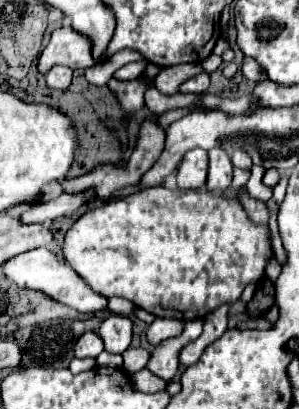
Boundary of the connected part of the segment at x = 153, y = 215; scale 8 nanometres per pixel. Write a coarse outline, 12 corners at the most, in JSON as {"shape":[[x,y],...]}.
{"shape":[[164,186],[64,236],[96,292],[184,322],[264,276],[270,228]]}

